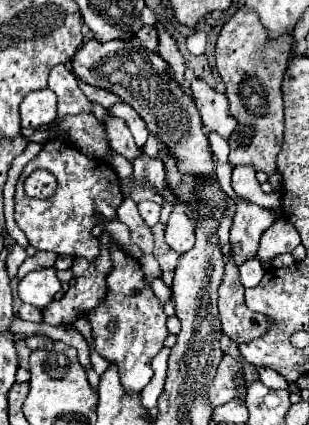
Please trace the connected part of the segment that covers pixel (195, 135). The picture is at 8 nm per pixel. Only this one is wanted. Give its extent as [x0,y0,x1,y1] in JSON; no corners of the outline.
[71,38,215,178]

